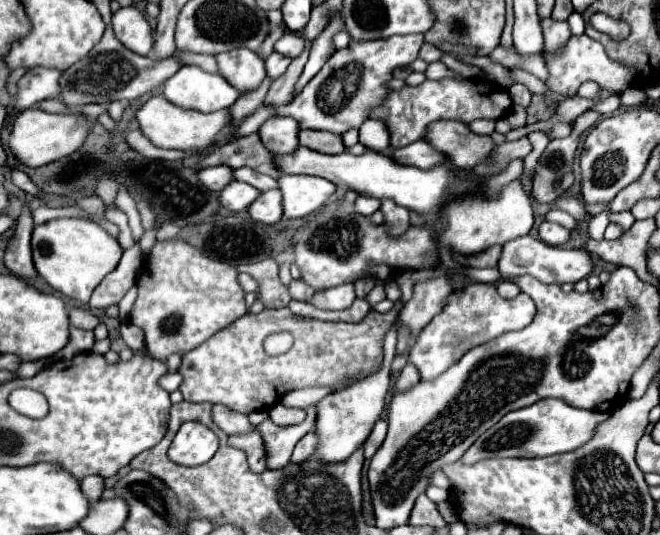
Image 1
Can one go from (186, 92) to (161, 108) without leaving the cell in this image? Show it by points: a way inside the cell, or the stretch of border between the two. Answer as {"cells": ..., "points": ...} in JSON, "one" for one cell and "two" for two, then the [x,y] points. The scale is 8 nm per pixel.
{"cells":"two","points":[[161,93],[172,104],[182,108],[197,110],[198,112],[217,112],[218,110],[230,107]]}

